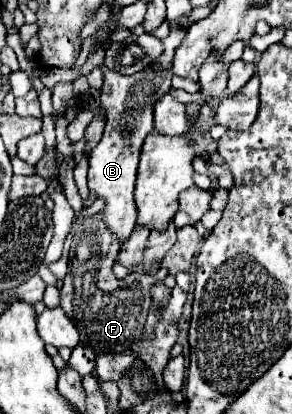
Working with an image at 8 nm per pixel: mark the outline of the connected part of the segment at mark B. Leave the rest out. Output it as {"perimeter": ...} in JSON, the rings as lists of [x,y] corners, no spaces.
{"perimeter":[[[171,27],[171,33],[165,43],[163,55],[145,71],[139,71],[131,77],[115,75],[115,71],[109,71],[101,63],[101,71],[105,77],[105,87],[101,87],[101,105],[107,109],[107,125],[101,143],[91,151],[89,155],[89,191],[105,201],[105,207],[101,209],[103,223],[117,235],[119,243],[123,245],[129,235],[135,229],[137,221],[137,207],[133,199],[135,191],[135,177],[137,177],[137,165],[139,165],[139,153],[145,137],[153,131],[153,107],[155,103],[171,89],[171,61],[175,49],[181,45],[185,33],[177,27]]]}

